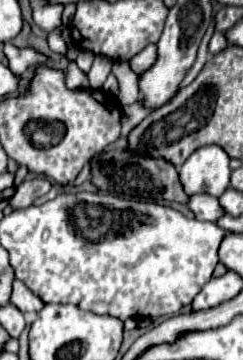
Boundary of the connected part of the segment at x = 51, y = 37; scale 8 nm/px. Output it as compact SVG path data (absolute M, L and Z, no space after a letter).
M58 28L58 30L54 30L54 32L50 32L50 34L48 34L48 44L50 44L50 48L52 48L54 52L58 52L58 54L66 56L66 42L62 40L60 32L62 32L60 28Z

